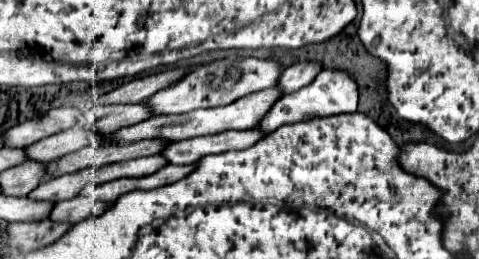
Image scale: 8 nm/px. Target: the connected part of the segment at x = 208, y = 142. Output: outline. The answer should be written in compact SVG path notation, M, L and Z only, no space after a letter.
M260 128L254 130L232 130L232 132L220 132L212 136L198 136L192 140L180 140L170 144L162 156L168 158L170 164L194 164L200 158L208 154L222 154L228 150L244 150L262 140L266 132L260 132Z

